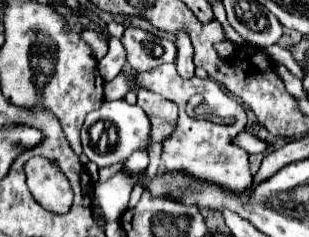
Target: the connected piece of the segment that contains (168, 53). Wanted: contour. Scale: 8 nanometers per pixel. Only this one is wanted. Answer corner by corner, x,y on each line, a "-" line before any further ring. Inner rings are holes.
126,27
122,35
122,45
128,53
128,63
134,71
144,73
162,63
176,61
176,45
170,39
154,37
138,27

